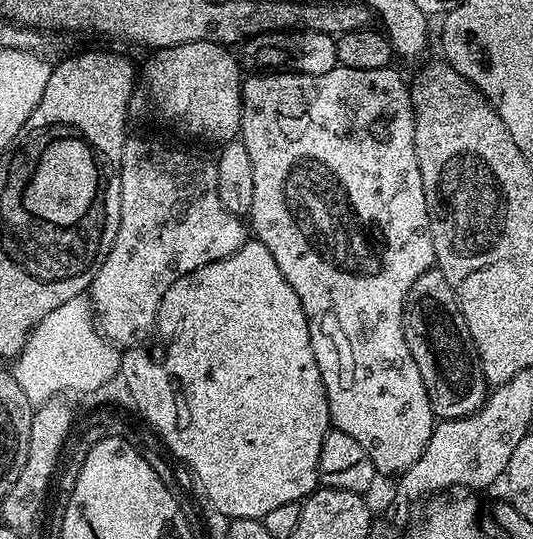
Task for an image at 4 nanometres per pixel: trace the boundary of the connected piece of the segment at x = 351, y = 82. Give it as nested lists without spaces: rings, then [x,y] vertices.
[[[394,66],[381,69],[349,69],[334,67],[329,73],[320,75],[297,75],[294,73],[255,73],[252,79],[244,78],[243,85],[243,125],[241,142],[249,151],[249,162],[253,167],[253,205],[249,216],[249,227],[254,238],[277,261],[281,277],[293,285],[293,293],[301,297],[301,309],[309,321],[309,337],[313,345],[313,357],[317,357],[317,369],[321,369],[321,381],[329,401],[329,413],[336,431],[349,433],[353,441],[361,444],[361,449],[369,453],[376,472],[380,476],[398,477],[407,471],[425,453],[429,437],[433,433],[437,416],[431,408],[425,381],[421,381],[421,369],[409,353],[409,345],[403,340],[403,302],[417,277],[436,266],[431,222],[425,201],[425,189],[421,181],[421,169],[417,165],[415,152],[415,110],[411,107],[411,93],[408,80],[403,80],[395,72]]]

